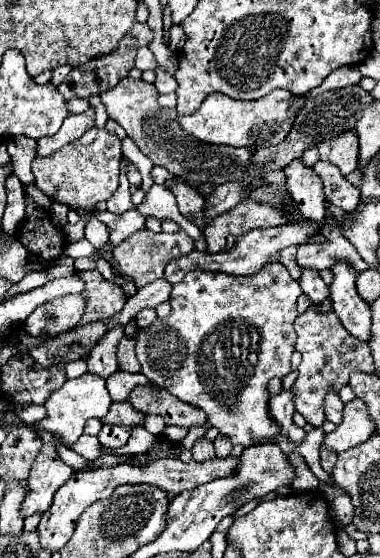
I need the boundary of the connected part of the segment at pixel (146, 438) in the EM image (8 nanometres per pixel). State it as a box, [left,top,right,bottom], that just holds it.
[102,425,157,455]

